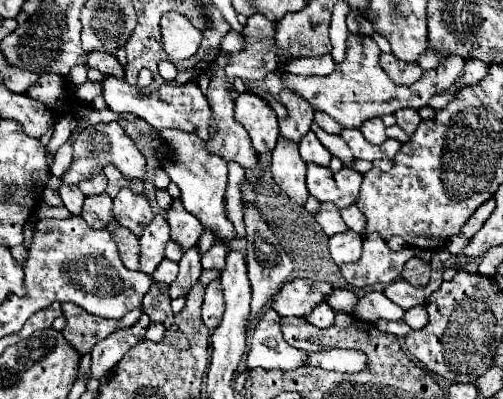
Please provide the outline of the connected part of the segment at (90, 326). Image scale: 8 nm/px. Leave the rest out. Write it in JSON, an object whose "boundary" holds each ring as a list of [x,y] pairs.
{"boundary":[[[69,302],[61,304],[61,310],[67,320],[67,324],[63,328],[65,340],[79,352],[79,356],[89,354],[93,350],[93,346],[97,342],[105,340],[109,334],[133,326],[143,314],[143,310],[137,308],[137,310],[131,310],[127,314],[127,318],[113,322],[107,318],[93,318],[93,314],[85,314],[85,310],[81,310],[79,306],[73,306]]]}

